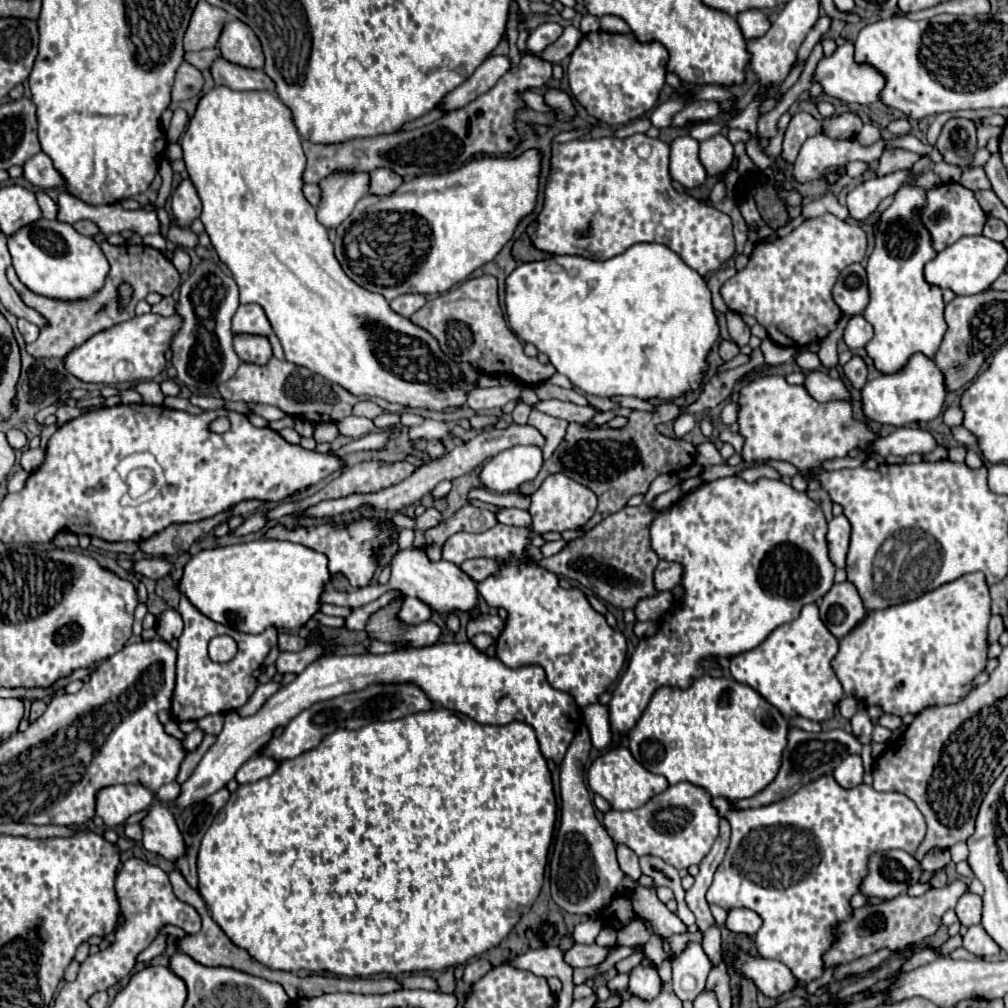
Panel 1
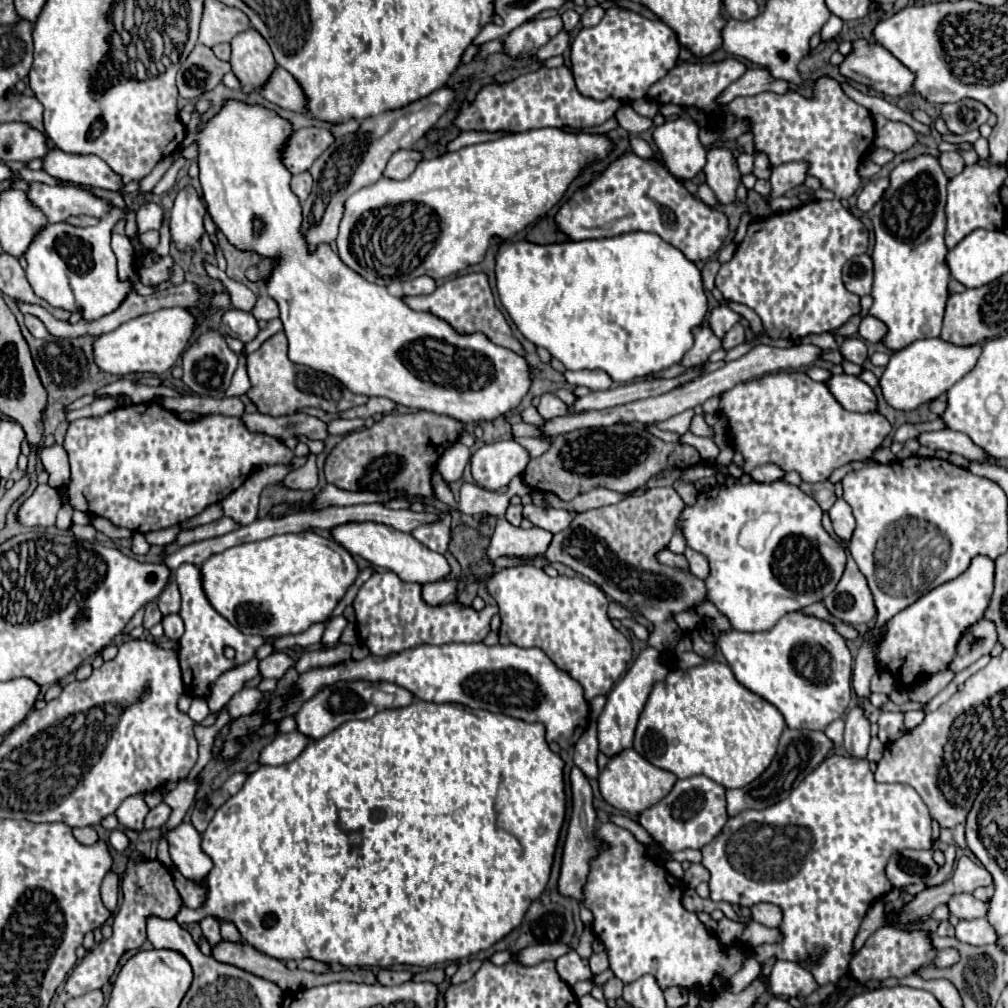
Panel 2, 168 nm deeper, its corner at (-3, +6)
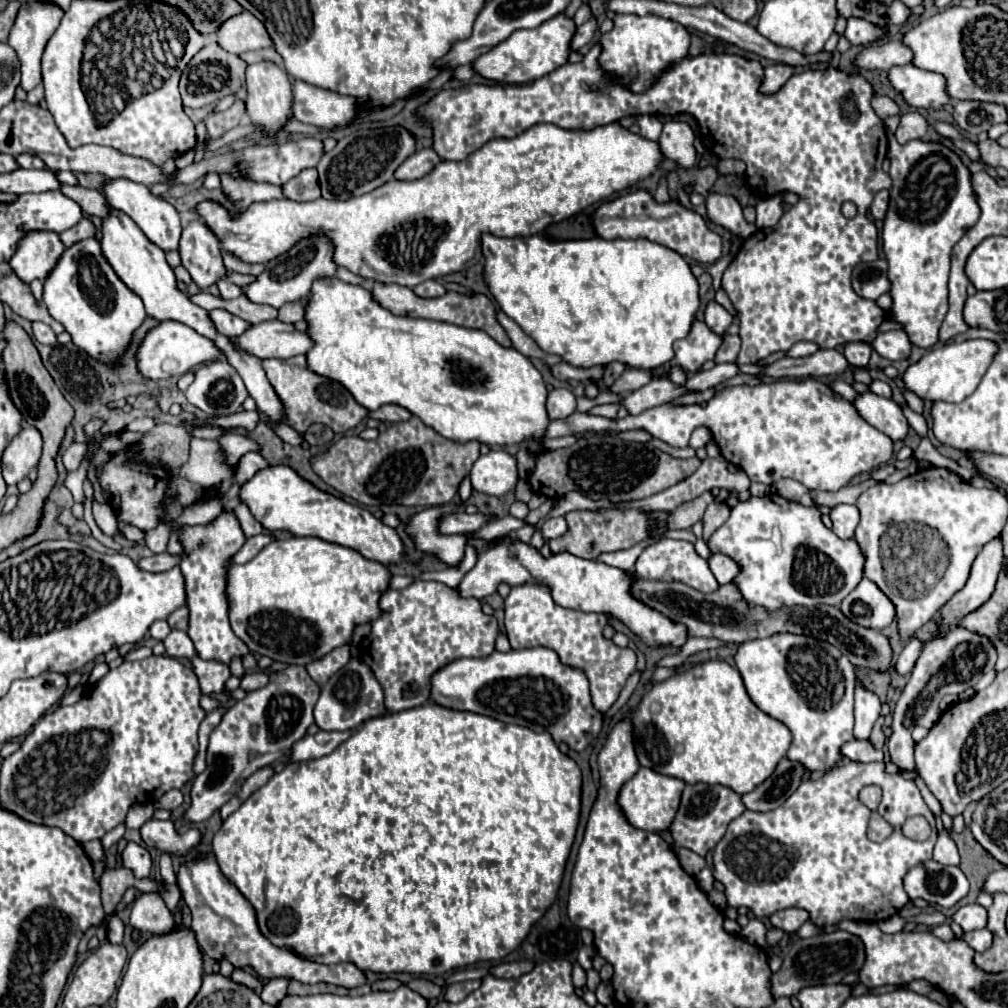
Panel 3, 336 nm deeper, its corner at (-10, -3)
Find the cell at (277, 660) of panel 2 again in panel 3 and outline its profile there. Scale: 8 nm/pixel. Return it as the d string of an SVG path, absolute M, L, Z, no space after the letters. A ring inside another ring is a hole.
M253 672L253 674L245 674L245 676L241 678L239 688L243 688L245 692L251 692L251 690L263 688L267 682L269 682L269 676L267 676L265 672Z

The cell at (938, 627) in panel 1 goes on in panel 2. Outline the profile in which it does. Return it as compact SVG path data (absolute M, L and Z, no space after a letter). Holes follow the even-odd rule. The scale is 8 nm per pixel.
M978 555L960 577L934 587L908 609L896 613L896 617L888 621L882 633L876 633L876 629L870 627L864 633L864 641L874 639L872 647L876 657L876 669L890 671L898 685L904 689L912 689L922 677L948 671L948 665L956 657L956 645L964 635L964 629L984 619L992 597L992 583L994 561Z

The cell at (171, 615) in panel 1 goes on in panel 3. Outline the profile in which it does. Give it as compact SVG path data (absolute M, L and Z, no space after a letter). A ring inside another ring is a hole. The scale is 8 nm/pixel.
M173 630L163 640L163 644L165 644L167 656L171 656L171 658L187 658L187 660L191 660L197 654L191 638L187 636L187 632L181 632L181 630Z

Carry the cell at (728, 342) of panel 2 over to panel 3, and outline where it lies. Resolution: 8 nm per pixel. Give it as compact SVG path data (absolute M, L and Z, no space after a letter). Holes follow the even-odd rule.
M725 334L725 336L723 336L723 344L719 346L719 350L717 350L717 354L715 354L715 364L735 362L735 360L737 360L737 354L739 354L739 348L741 348L739 336Z

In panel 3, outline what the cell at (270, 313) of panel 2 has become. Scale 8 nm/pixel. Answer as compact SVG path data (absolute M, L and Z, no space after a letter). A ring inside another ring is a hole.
M299 300L299 302L289 302L287 306L281 306L279 308L279 320L283 322L299 322L305 318L305 306L307 306L307 300Z

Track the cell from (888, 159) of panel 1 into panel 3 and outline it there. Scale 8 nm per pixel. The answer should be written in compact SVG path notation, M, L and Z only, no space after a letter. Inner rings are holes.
M907 112L901 116L901 124L895 132L895 138L905 144L915 138L923 138L927 132L927 120L919 112Z

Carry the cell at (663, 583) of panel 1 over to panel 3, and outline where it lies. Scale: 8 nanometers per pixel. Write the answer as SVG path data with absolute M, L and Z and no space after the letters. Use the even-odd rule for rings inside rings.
M713 554L713 558L709 558L709 566L719 584L727 584L735 578L735 574L739 574L739 564L725 554Z

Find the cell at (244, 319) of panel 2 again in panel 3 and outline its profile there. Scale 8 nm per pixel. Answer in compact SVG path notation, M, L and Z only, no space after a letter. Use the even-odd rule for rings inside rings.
M211 310L209 318L215 324L215 330L219 330L219 334L223 336L239 336L245 332L245 328L249 328L247 322L243 322L241 318L235 318L227 310Z

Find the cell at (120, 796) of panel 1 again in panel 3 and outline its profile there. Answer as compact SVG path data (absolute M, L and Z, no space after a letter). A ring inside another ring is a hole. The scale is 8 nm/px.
M155 818L141 826L141 838L149 848L157 848L175 856L187 856L193 848L201 844L201 832L197 828L189 828L187 832L179 834L175 832L171 820Z

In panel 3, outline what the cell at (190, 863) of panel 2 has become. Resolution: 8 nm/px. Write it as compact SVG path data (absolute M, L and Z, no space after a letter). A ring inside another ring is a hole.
M203 858L195 862L185 862L179 870L177 884L181 888L183 900L187 902L191 914L193 914L193 930L197 934L197 942L201 950L221 962L229 960L235 968L253 968L259 978L271 980L271 978L289 978L297 980L303 984L317 984L317 982L327 982L327 984L337 984L343 988L355 988L367 982L365 972L361 972L355 964L343 962L343 964L333 964L325 966L319 962L311 962L307 958L301 958L299 954L277 948L273 946L257 926L255 910L253 906L245 900L245 896L221 874L217 862L213 858Z

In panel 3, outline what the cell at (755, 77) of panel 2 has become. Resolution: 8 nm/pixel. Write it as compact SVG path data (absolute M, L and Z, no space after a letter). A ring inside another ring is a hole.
M787 64L767 66L767 68L765 68L765 80L763 80L761 92L763 92L763 94L773 94L773 92L777 92L777 90L791 78L793 72L795 72L795 68L793 68L793 66L787 66Z

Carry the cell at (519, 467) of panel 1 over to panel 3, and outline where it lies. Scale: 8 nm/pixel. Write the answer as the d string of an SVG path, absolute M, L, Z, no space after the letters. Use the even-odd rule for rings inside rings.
M491 450L475 460L469 478L477 492L503 496L517 484L517 462L505 450Z

